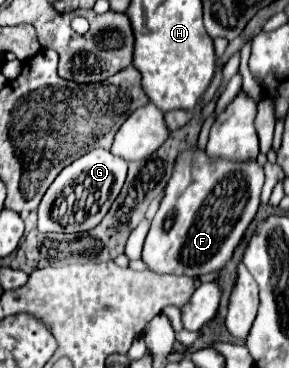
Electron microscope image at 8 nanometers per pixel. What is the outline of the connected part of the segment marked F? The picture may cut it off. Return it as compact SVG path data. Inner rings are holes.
M196 148L182 152L146 236L142 262L156 274L192 278L224 266L258 212L262 184L264 170L256 162L232 164L226 160L208 160Z

